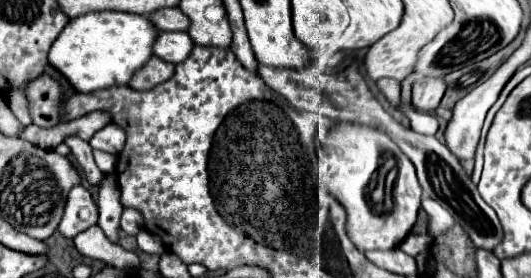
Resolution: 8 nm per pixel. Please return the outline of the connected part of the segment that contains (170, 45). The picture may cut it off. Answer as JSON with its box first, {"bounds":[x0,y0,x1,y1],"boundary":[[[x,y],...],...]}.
{"bounds":[153,31,193,65],"boundary":[[[161,31],[155,39],[153,55],[177,65],[189,57],[191,49],[193,49],[193,41],[187,32]]]}

